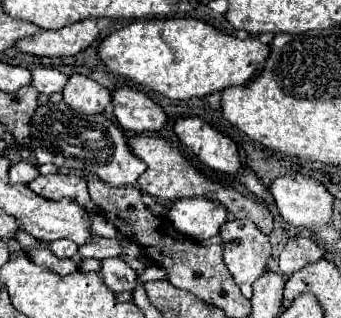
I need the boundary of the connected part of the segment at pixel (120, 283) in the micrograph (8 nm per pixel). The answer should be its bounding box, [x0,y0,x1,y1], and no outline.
[100,258,136,292]

